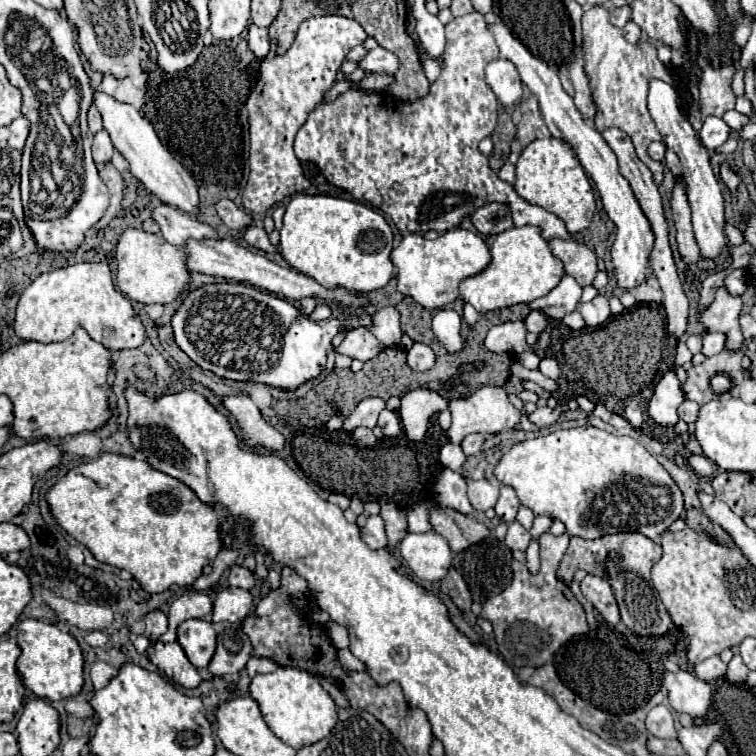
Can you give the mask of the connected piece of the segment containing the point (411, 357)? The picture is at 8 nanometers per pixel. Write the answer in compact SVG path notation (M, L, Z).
M414 342L414 346L408 350L408 366L414 370L430 370L436 362L436 356L432 352L430 346L422 344L422 342Z

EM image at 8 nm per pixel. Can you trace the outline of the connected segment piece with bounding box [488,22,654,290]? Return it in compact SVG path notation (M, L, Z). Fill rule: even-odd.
M502 22L488 24L488 28L494 34L494 40L500 48L500 58L506 58L506 60L516 64L522 82L536 96L540 116L546 122L552 136L564 138L574 148L580 164L584 166L588 176L594 180L594 184L596 184L596 188L602 196L604 210L606 210L608 218L616 224L616 242L612 246L612 262L614 262L614 276L618 280L618 286L624 288L624 290L630 290L630 288L642 284L646 280L648 266L650 266L648 256L650 256L650 250L652 250L652 244L654 244L654 234L650 230L650 224L648 224L644 212L640 210L640 204L634 198L634 192L632 192L630 184L626 184L626 178L618 172L618 160L616 160L614 152L602 140L600 132L594 126L584 122L584 118L578 112L572 96L568 96L564 92L558 74L554 70L550 70L544 60L534 58L530 54L530 50L520 40L516 40L512 30L508 26L504 26Z

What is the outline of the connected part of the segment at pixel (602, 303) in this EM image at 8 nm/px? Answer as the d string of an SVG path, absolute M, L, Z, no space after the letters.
M598 294L594 300L580 304L580 314L586 320L586 326L596 328L600 324L604 324L610 318L610 306L608 306L608 298Z

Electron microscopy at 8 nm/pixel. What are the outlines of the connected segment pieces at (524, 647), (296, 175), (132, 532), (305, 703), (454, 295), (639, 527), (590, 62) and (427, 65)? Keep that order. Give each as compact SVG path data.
M542 534L539 542L541 566L538 574L530 574L524 564L514 560L512 584L504 592L488 598L482 604L482 618L488 618L494 626L498 654L512 668L544 666L546 660L550 660L550 656L554 656L554 652L558 652L562 644L566 644L566 640L588 632L586 612L582 604L572 594L570 586L566 586L556 576L558 564L568 548L568 534Z
M344 16L308 18L284 56L262 61L258 83L246 101L250 120L250 176L242 194L246 210L264 214L276 202L310 186L294 154L296 132L308 120L308 114L322 100L324 92L334 86L336 74L350 48L364 44L366 38L368 34L356 20Z
M102 454L98 460L94 462L88 462L88 464L82 464L82 466L76 466L74 470L70 470L64 478L60 478L48 492L48 504L50 504L50 510L52 514L56 516L56 520L60 522L60 526L72 536L76 538L78 542L82 542L94 556L96 560L100 562L106 562L106 564L112 564L120 570L128 570L138 582L140 586L146 590L146 592L164 592L170 588L170 584L178 584L178 586L190 586L198 576L202 576L202 568L206 564L212 564L216 554L222 550L222 536L220 536L220 520L218 520L218 512L220 512L220 506L214 504L206 504L202 500L198 500L198 496L186 486L182 484L180 480L164 474L164 472L158 472L156 468L150 468L148 462L144 460L138 460L138 458L128 458L128 456L120 456L120 454Z
M280 666L276 672L254 676L250 684L250 696L260 704L260 710L270 730L282 742L296 750L326 738L338 722L338 708L332 696L320 686L318 678L298 668Z
M464 228L448 230L436 240L428 240L422 234L408 234L400 246L392 250L392 262L398 270L398 290L406 296L412 296L420 306L436 310L460 298L458 286L462 280L488 268L490 248L482 236Z
M594 426L524 440L512 446L494 474L516 490L522 506L564 522L570 536L588 540L618 532L640 532L654 540L684 510L680 488L642 444Z
M592 6L582 16L582 30L584 30L584 58L586 58L586 72L590 76L594 102L598 106L596 114L596 128L602 132L608 126L616 126L624 130L638 152L638 158L652 170L654 180L662 182L662 164L648 156L648 144L654 140L662 140L660 132L656 130L654 120L650 118L646 96L648 96L648 82L652 78L660 78L672 84L672 76L666 72L664 64L656 56L656 48L652 44L630 44L624 40L622 32L610 24L610 8Z
M424 52L420 58L422 58L422 66L424 66L424 72L426 72L426 78L428 82L432 84L432 82L438 78L438 74L440 74L440 66L438 66L438 62L436 62L434 58L430 58L426 52Z

